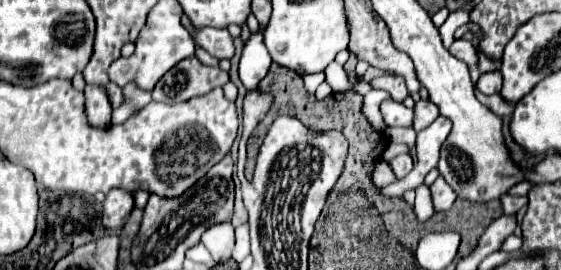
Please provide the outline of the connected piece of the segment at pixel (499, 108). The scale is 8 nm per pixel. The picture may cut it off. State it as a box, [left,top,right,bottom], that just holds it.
[476,90,514,116]

